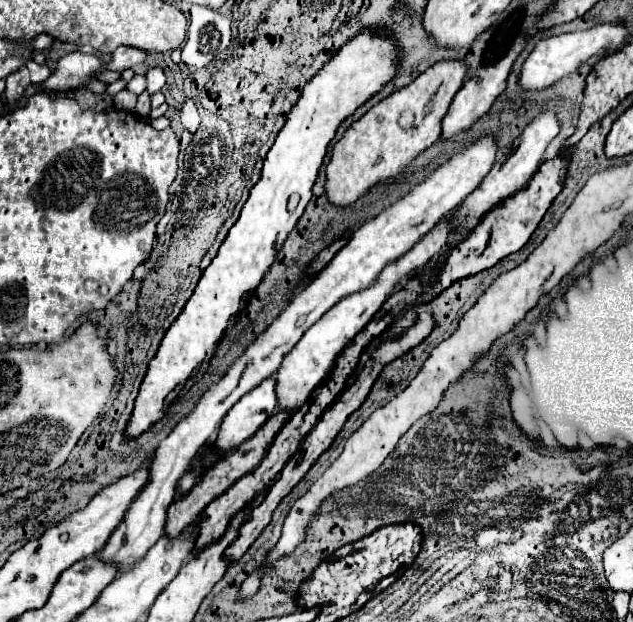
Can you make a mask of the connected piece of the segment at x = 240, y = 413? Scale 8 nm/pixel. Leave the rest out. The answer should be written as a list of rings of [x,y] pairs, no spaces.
[[[267,379],[239,399],[237,405],[227,413],[219,427],[217,439],[211,441],[211,453],[217,449],[221,459],[239,443],[247,441],[247,437],[253,437],[253,433],[273,415],[275,405],[275,379]]]

